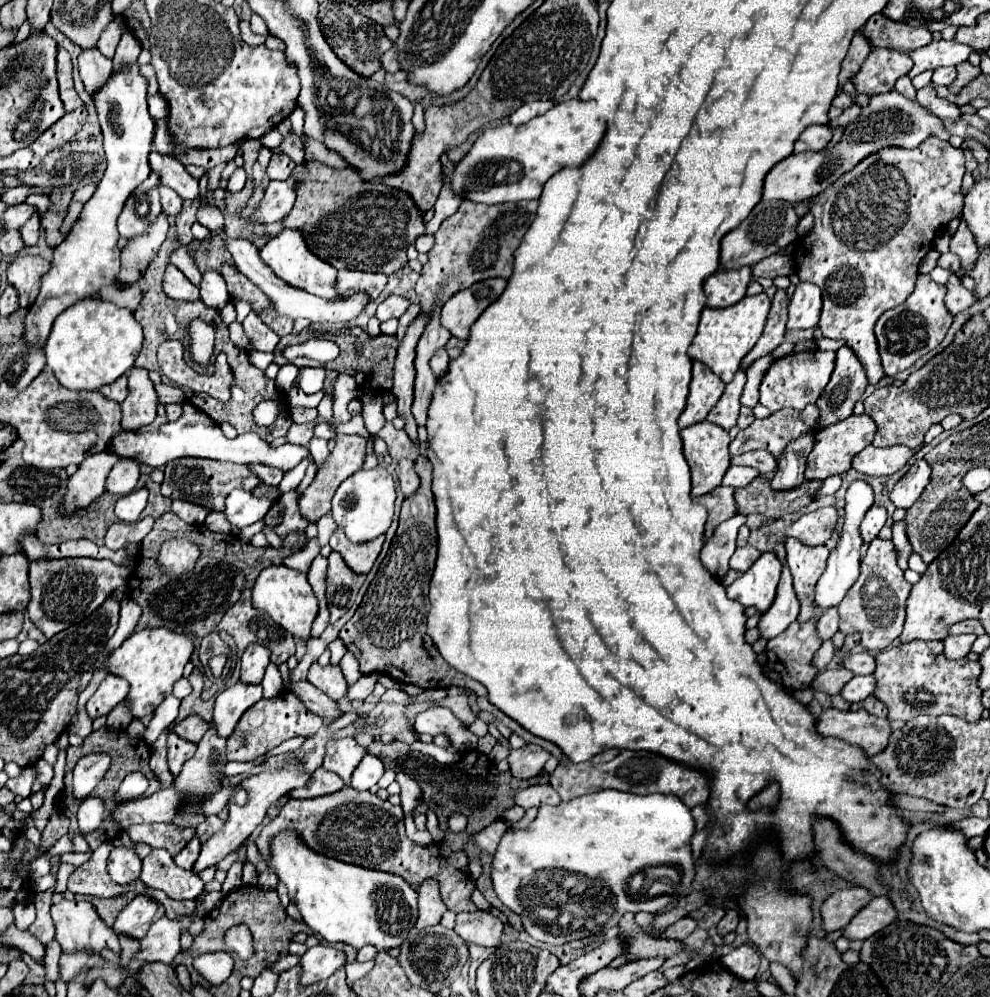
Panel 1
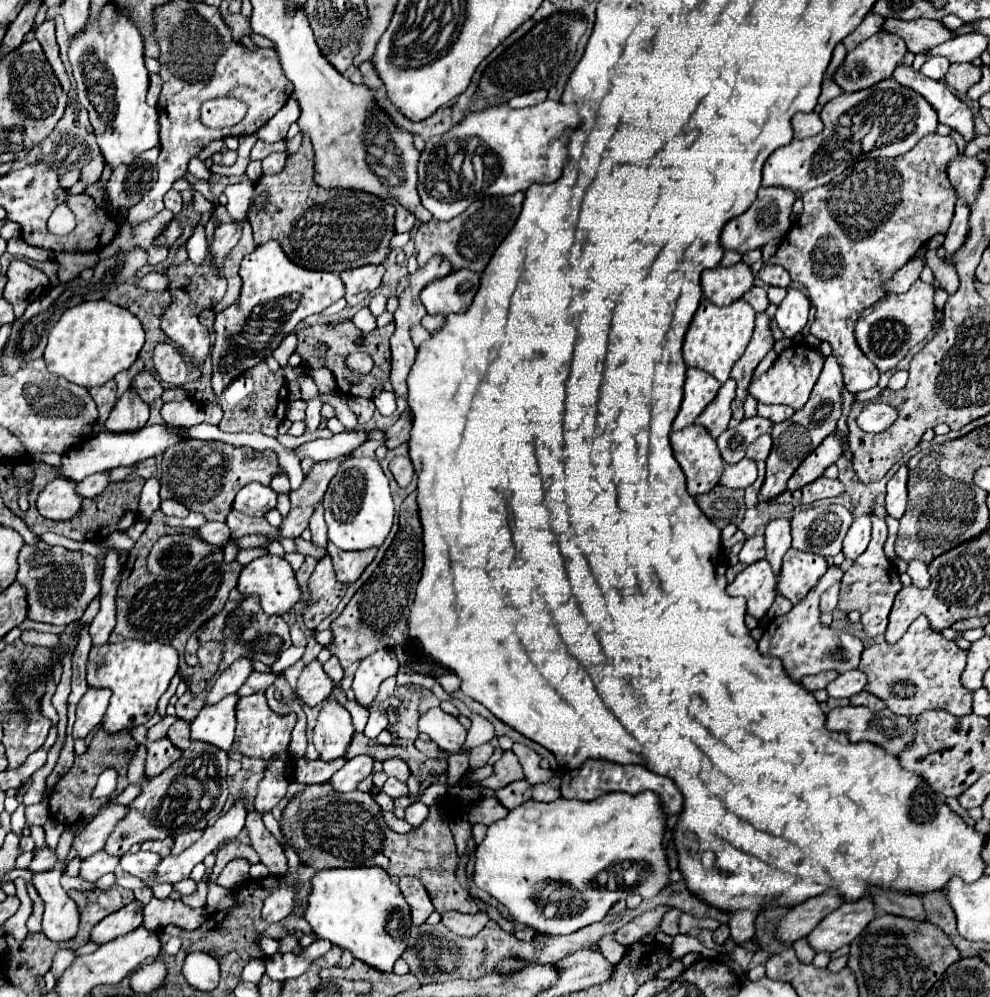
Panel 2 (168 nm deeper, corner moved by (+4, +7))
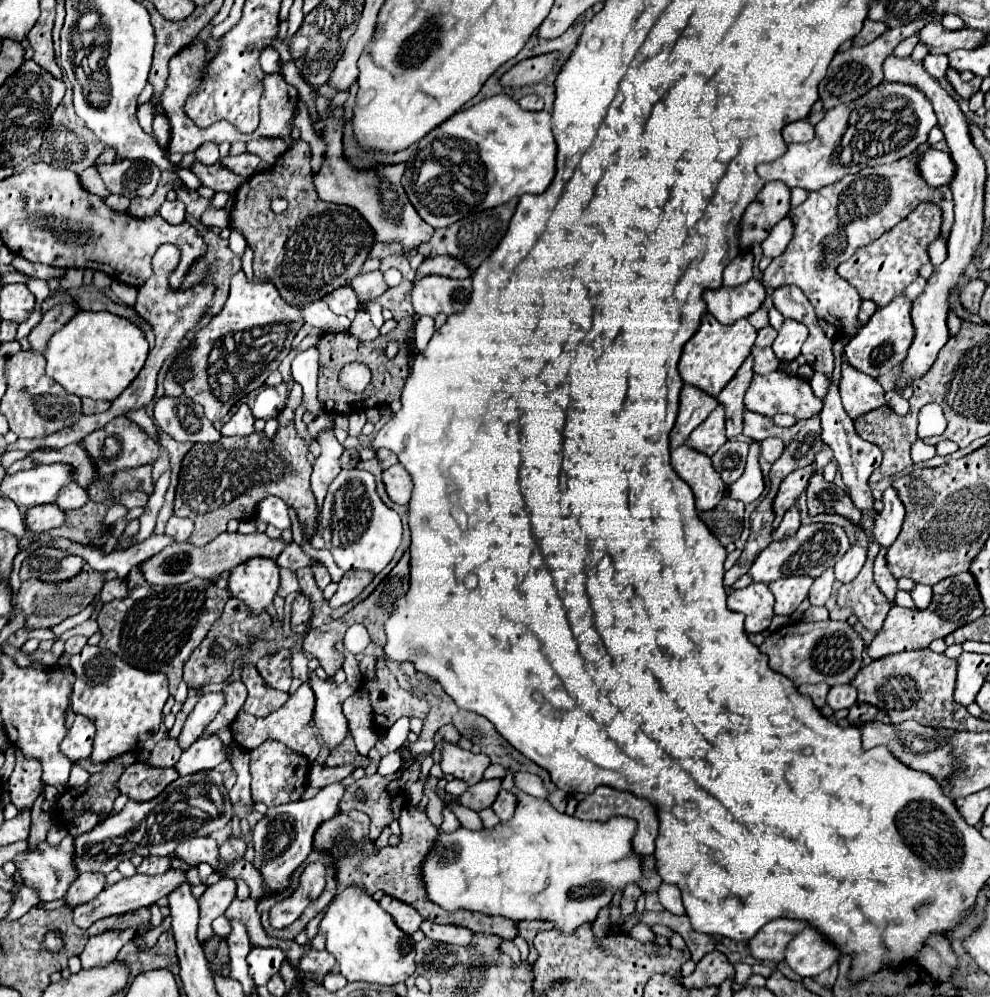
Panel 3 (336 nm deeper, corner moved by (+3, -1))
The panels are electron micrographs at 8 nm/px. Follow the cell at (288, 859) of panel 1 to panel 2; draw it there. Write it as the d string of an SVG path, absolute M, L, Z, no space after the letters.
M377 866L317 872L305 918L317 938L325 938L341 950L349 950L353 958L385 974L393 972L395 962L407 950L411 912L403 896L399 896L397 884Z

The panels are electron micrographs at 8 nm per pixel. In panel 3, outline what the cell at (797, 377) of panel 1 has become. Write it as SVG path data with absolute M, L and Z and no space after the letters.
M782 370L770 372L766 376L756 374L754 380L752 380L752 386L746 392L744 404L746 404L748 410L758 412L758 414L768 416L768 418L778 414L778 412L784 412L784 414L792 414L796 420L804 420L804 418L810 418L810 416L814 416L814 414L818 414L822 410L822 400L818 400L814 396L810 382L800 378L800 376L786 374Z

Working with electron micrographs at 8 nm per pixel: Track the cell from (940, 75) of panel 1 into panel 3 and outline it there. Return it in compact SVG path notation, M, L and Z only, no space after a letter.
M928 54L922 62L924 70L934 78L934 80L940 80L944 78L946 70L948 70L948 58L946 56L938 56L938 54Z

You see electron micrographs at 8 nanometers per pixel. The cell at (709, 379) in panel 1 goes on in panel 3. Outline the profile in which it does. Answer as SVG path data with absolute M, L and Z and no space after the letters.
M684 384L680 392L678 420L670 432L670 448L678 448L680 444L684 444L690 432L698 424L702 424L716 406L718 406L718 400L714 396L708 396L706 392L700 392L700 388Z

